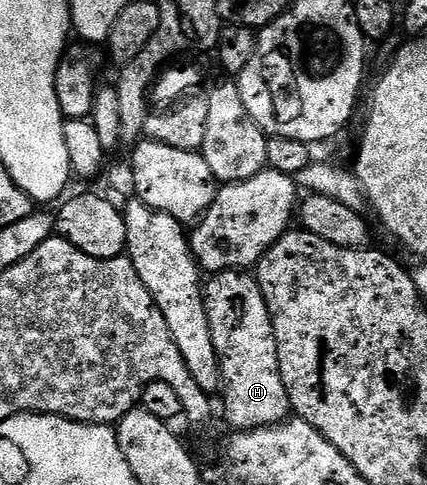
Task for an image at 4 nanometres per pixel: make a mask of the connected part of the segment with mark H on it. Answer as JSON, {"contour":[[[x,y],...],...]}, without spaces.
{"contour":[[[235,270],[232,272],[215,272],[205,281],[202,289],[204,297],[204,306],[208,314],[208,326],[212,330],[212,346],[216,346],[216,354],[218,355],[218,365],[220,366],[220,374],[222,375],[222,386],[220,389],[220,397],[222,396],[222,408],[220,404],[220,416],[231,424],[231,429],[239,432],[251,432],[253,428],[269,426],[271,424],[281,424],[291,415],[290,407],[290,390],[284,382],[284,378],[280,374],[280,358],[278,357],[278,347],[276,346],[276,334],[274,333],[274,317],[271,316],[268,306],[264,302],[264,294],[260,290],[257,279],[249,271]]]}

